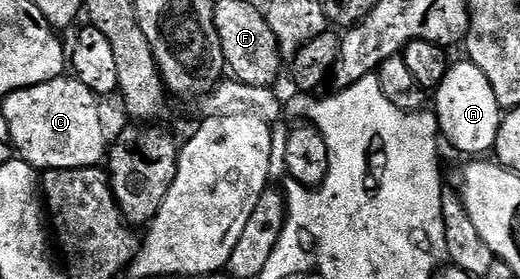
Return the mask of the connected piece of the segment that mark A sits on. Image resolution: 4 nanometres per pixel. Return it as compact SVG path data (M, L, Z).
M468 60L452 63L434 91L433 104L434 100L440 135L457 151L468 156L483 156L494 149L503 109L494 97L489 78L474 63Z

